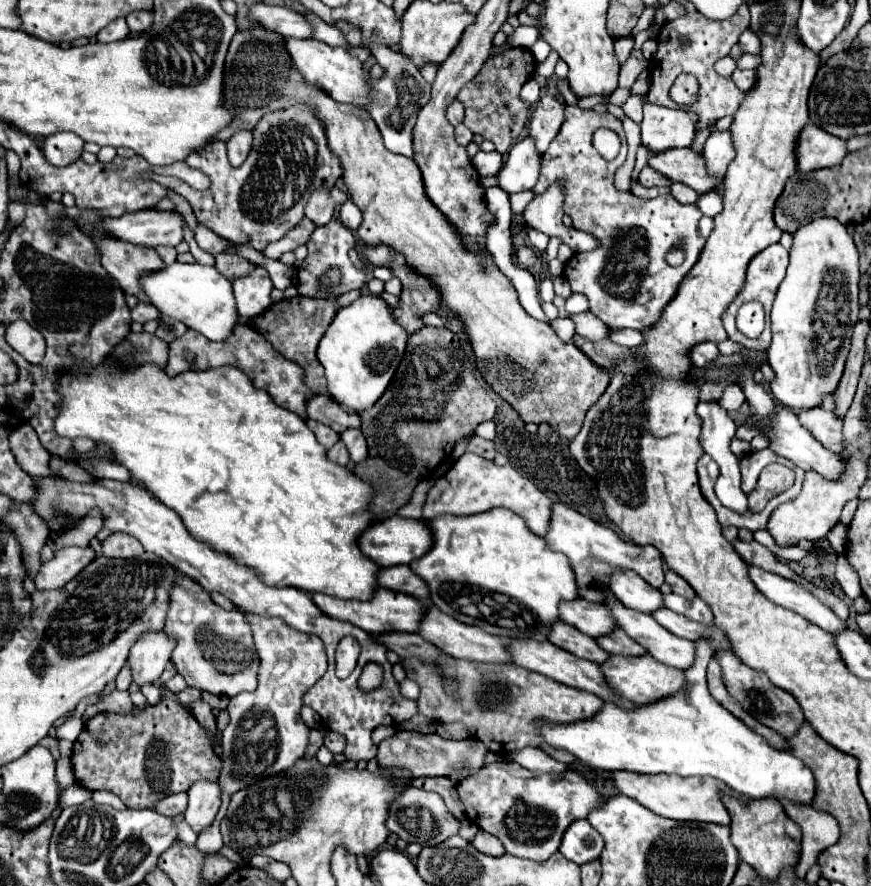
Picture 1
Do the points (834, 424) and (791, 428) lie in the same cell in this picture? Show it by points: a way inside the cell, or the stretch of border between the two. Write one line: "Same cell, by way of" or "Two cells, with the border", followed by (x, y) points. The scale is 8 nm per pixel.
Two cells, with the border (797, 411), (801, 425), (806, 430), (809, 430), (810, 434), (819, 443), (822, 443), (825, 449), (833, 453), (842, 454)

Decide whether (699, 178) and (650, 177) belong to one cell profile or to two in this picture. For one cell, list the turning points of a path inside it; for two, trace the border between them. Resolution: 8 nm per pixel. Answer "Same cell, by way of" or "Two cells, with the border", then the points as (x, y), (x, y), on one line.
Two cells, with the border (648, 164), (653, 169), (655, 169), (655, 171), (662, 173), (663, 175), (665, 175), (665, 177), (668, 177), (673, 182)

